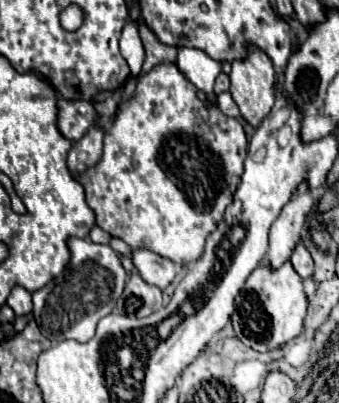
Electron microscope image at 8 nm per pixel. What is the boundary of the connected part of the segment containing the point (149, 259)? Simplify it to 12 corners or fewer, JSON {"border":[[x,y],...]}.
{"border":[[132,249],[146,283],[166,289],[176,265],[148,249]]}

